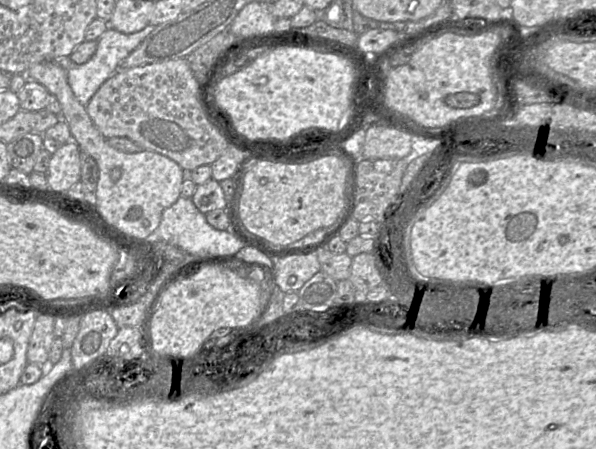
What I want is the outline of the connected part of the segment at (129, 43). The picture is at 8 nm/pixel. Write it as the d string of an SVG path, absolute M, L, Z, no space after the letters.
M149 24L138 32L125 34L109 26L98 38L96 52L86 63L76 64L69 56L62 56L53 61L60 64L67 71L68 83L75 97L82 105L86 106L100 86L119 70L121 62L127 58L154 28L155 26Z

